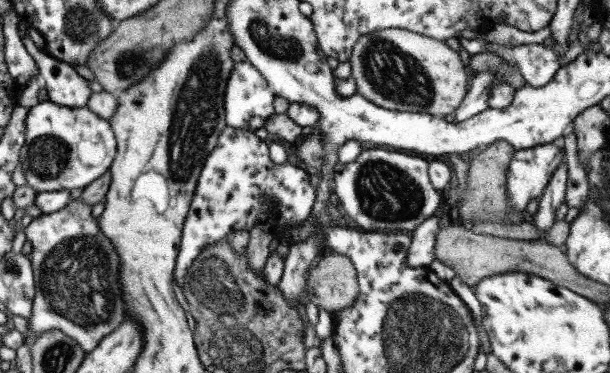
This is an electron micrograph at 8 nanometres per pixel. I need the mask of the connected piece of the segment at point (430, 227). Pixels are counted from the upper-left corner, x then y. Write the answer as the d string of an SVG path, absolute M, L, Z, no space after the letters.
M434 214L409 232L411 246L405 253L405 261L409 263L409 267L429 266L435 259L437 230L439 230L439 219Z

